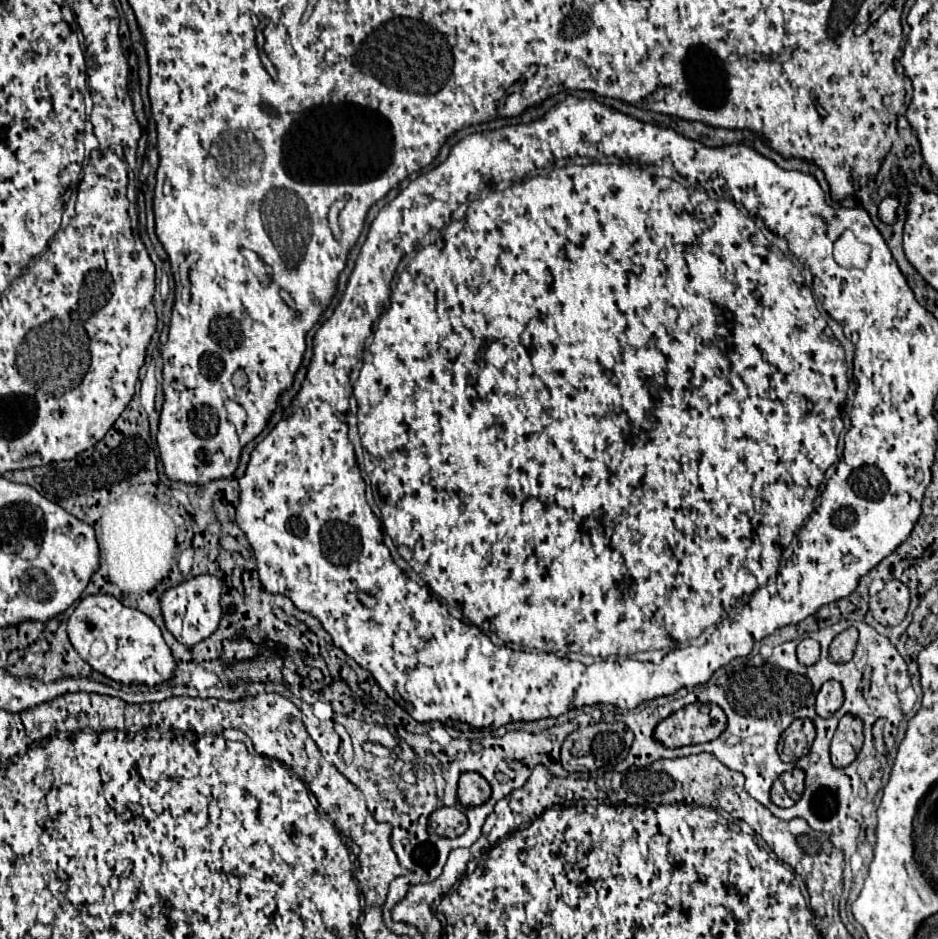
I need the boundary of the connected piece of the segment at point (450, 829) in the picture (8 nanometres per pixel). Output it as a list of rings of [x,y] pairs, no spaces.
[[[453,806],[453,808],[437,808],[431,818],[429,818],[431,824],[435,824],[435,832],[441,836],[441,838],[457,838],[461,836],[465,830],[467,830],[467,816],[461,808]]]

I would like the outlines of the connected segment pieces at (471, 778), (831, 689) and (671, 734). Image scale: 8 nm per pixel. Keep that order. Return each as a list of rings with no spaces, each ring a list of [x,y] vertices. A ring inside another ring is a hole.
[[[463,772],[459,778],[459,804],[463,808],[481,806],[491,798],[489,782],[477,772]]]
[[[829,680],[821,686],[819,694],[817,694],[817,702],[815,702],[815,712],[821,718],[831,718],[843,704],[843,690],[841,684],[835,680]]]
[[[689,704],[665,720],[653,732],[655,740],[667,748],[681,748],[715,740],[725,728],[725,712],[715,704]]]

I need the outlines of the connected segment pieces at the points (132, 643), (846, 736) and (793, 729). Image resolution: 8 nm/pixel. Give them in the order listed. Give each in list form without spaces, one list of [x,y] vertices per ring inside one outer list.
[[[111,594],[83,598],[67,620],[67,634],[73,648],[87,664],[119,684],[155,686],[175,676],[177,662],[171,648],[165,644],[159,626],[143,612],[123,606]]]
[[[845,714],[839,720],[839,728],[831,742],[831,764],[835,768],[847,768],[855,762],[863,746],[863,724],[857,716]]]
[[[809,718],[795,720],[783,734],[779,742],[779,758],[783,762],[795,762],[803,758],[811,750],[811,742],[815,740],[815,728]]]

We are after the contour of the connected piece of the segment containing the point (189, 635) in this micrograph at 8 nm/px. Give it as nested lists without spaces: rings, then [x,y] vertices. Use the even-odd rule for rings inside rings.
[[[201,574],[191,580],[181,582],[177,588],[171,588],[163,594],[163,618],[167,630],[185,646],[195,646],[197,642],[211,636],[221,620],[221,606],[219,606],[221,582],[213,576]]]

